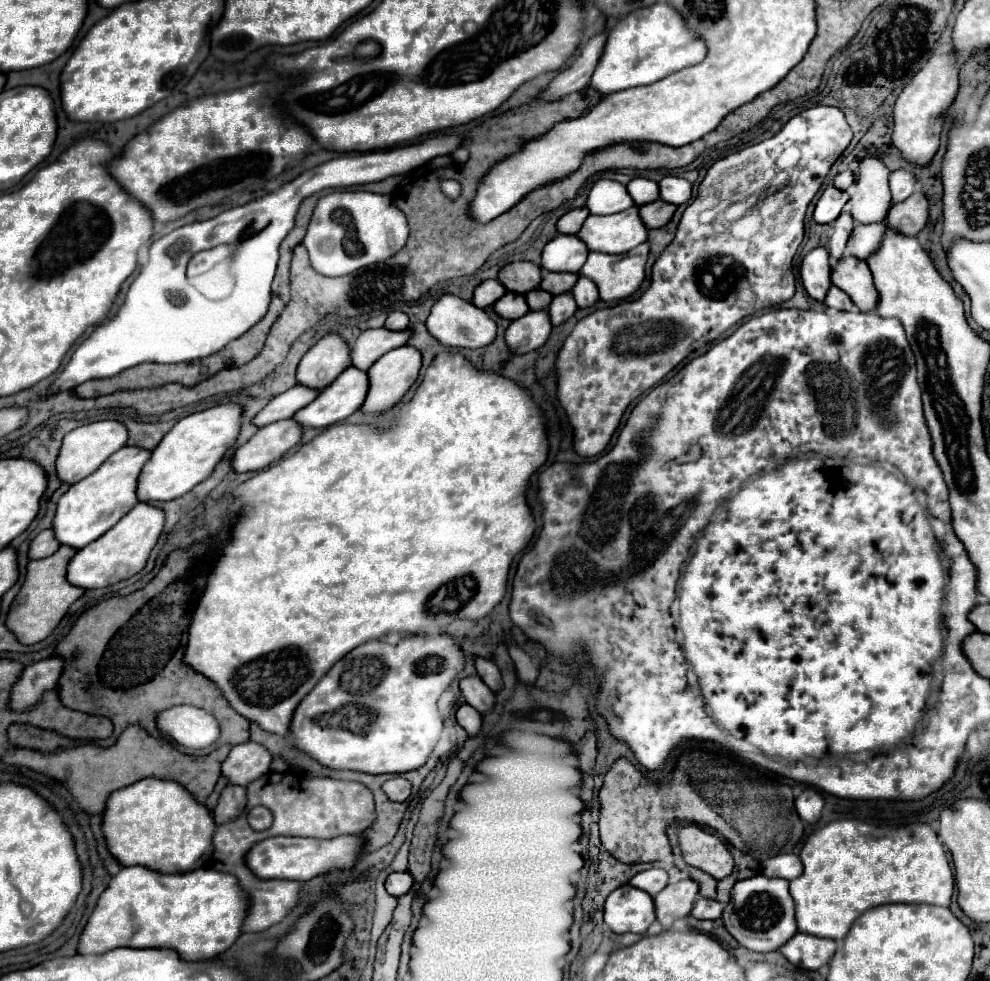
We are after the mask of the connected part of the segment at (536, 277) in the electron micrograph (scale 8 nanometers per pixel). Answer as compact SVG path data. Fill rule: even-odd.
M512 262L498 272L500 284L514 294L526 294L540 284L540 266L532 262Z

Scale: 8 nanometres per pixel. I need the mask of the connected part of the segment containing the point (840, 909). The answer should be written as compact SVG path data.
M858 819L834 820L814 830L806 838L800 850L800 860L804 864L804 872L790 882L790 894L796 902L798 930L832 940L842 940L842 936L848 934L852 922L874 906L894 902L950 906L954 892L954 878L946 860L944 846L936 831L920 822L880 827Z

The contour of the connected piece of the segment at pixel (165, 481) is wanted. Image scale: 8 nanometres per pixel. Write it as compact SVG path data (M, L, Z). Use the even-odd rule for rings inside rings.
M220 404L178 420L152 450L152 458L144 464L138 476L138 502L176 500L206 480L222 460L224 452L234 444L240 430L240 418L242 408L238 404Z

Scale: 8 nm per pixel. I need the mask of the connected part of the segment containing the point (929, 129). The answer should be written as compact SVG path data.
M948 50L944 54L934 54L912 82L900 92L894 106L894 146L900 148L908 162L926 166L936 154L940 144L940 132L944 128L944 114L954 102L958 92L958 56Z

